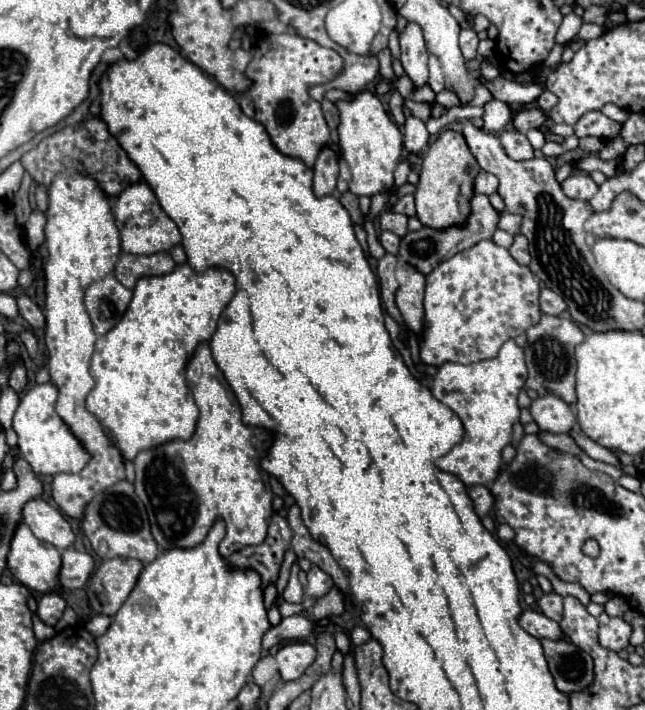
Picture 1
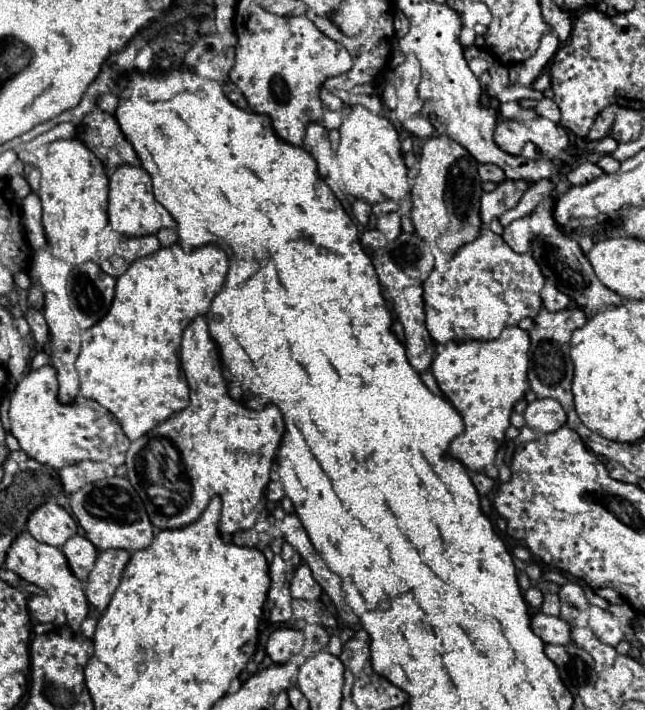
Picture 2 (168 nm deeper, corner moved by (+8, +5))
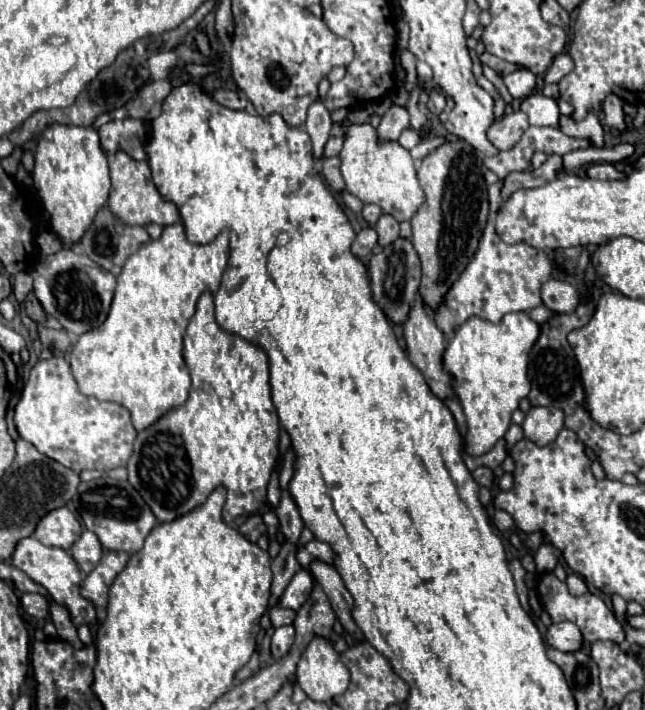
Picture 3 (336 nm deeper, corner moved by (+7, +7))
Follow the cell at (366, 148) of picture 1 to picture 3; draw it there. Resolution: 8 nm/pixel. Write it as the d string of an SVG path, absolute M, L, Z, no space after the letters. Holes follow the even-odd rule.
M351 123L347 127L339 159L347 191L359 197L363 203L379 205L399 223L409 221L425 201L423 189L419 187L415 177L415 165L409 151L397 141L379 141L377 129L371 123Z

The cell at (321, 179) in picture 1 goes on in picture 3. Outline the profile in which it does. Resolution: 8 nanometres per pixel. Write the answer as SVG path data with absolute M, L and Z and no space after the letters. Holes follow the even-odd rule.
M315 101L309 111L307 111L307 121L305 121L305 131L309 133L311 141L313 141L313 155L315 159L323 159L323 149L325 143L329 139L329 131L331 131L331 115L327 111L327 107L321 101Z

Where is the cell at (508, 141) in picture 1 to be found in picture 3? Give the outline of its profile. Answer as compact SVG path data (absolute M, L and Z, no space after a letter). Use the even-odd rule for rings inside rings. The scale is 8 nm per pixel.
M515 111L497 119L489 127L487 137L499 151L507 151L521 139L521 133L525 133L527 127L529 127L527 115L523 111Z

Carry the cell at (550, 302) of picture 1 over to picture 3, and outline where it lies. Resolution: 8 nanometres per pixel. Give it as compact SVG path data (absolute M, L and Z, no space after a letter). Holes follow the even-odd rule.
M549 279L543 285L541 299L543 305L553 313L573 313L579 303L577 291L567 281L559 281L559 279Z

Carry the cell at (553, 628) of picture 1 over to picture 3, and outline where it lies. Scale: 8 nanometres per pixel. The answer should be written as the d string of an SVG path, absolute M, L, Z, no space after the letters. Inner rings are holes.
M563 621L563 623L553 623L551 627L547 627L547 635L545 641L559 649L559 651L577 651L583 645L583 637L577 625L573 625L571 621Z

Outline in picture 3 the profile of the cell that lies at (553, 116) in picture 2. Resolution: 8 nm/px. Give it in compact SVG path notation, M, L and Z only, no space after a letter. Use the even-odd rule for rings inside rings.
M589 113L583 121L573 121L567 115L559 117L559 129L575 139L589 139L593 147L603 147L603 127L599 123L599 119Z

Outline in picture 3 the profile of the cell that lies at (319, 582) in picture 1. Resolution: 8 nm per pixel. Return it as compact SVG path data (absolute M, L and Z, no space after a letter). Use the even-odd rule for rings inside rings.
M301 569L299 573L293 575L289 587L281 595L279 607L289 607L289 609L297 611L307 601L307 597L311 595L311 591L313 591L313 577L311 577L309 571Z

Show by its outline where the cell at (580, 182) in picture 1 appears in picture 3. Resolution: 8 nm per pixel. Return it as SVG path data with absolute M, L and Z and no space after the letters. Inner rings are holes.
M611 163L591 165L591 167L587 169L587 175L589 175L589 177L595 177L595 179L623 179L623 173L617 171Z

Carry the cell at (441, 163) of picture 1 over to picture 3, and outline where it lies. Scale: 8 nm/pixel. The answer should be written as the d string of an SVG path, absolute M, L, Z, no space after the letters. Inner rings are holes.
M463 141L443 143L433 153L429 153L421 161L417 179L425 191L425 203L411 219L411 241L419 253L423 269L419 297L425 305L435 309L475 255L477 243L489 217L487 183L477 165L473 147Z

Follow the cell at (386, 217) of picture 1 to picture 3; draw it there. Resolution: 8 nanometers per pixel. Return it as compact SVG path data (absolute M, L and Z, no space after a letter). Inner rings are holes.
M383 213L375 225L375 231L379 235L379 245L389 245L399 237L399 221L395 217L389 217L387 213Z

